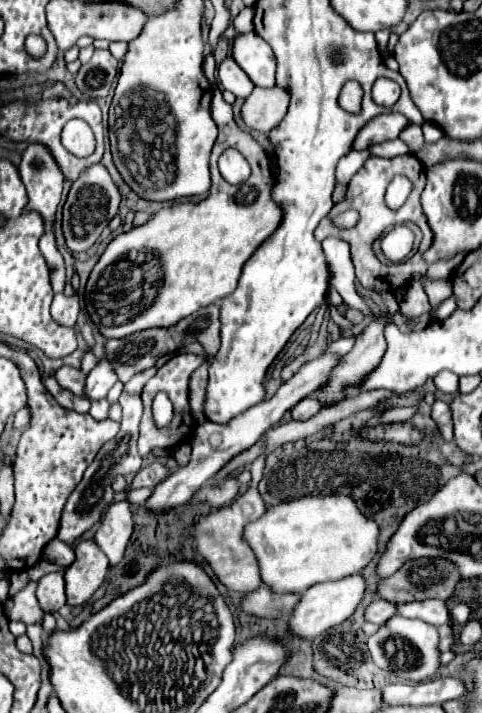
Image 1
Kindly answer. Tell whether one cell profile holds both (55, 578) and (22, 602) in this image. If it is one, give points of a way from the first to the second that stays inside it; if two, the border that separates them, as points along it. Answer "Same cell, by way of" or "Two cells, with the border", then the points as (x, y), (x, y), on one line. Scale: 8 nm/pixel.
Two cells, with the border (37, 581), (36, 598), (39, 607), (45, 612)

